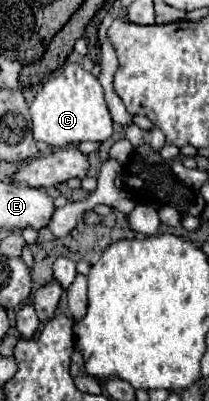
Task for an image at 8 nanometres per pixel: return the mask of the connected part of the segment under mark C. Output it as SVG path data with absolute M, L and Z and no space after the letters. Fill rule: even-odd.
M81 64L63 66L59 74L49 78L49 82L43 86L43 90L35 96L31 104L31 118L33 138L57 148L83 140L103 142L113 134L113 122L105 104L101 82Z

